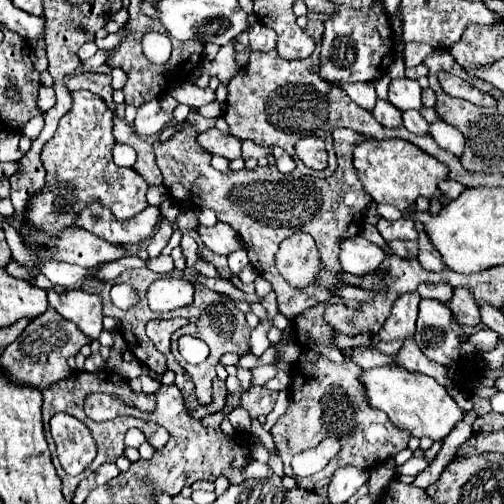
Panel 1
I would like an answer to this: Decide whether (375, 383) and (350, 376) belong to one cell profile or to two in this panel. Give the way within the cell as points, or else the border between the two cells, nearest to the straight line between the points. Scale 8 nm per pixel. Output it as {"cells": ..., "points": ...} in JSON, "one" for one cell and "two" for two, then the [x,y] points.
{"cells":"two","points":[[363,370],[360,380],[361,383],[364,383],[366,398],[369,399],[369,407],[379,408],[391,420]]}

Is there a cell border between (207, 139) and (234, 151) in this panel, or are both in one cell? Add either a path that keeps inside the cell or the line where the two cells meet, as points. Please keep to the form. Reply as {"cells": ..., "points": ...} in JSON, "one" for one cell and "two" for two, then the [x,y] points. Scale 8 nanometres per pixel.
{"cells":"one","points":[[221,148]]}

